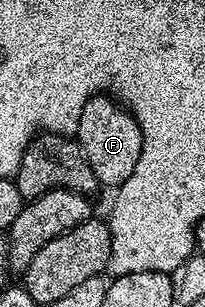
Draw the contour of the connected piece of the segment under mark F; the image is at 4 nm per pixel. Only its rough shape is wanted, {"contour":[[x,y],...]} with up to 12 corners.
{"contour":[[105,93],[76,131],[96,180],[117,188],[142,151],[140,124]]}

